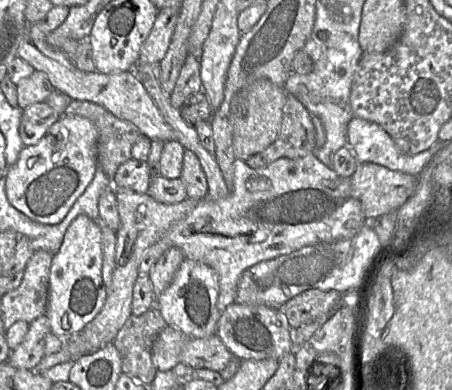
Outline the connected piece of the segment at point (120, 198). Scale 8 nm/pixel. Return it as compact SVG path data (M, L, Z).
M114 189L120 218L116 232L115 262L107 298L99 314L88 323L80 336L98 337L109 344L114 342L118 332L132 315L133 287L139 274L139 264L144 252L160 239L174 224L184 219L201 200L186 198L176 204L164 204L149 194L138 194L128 189Z

